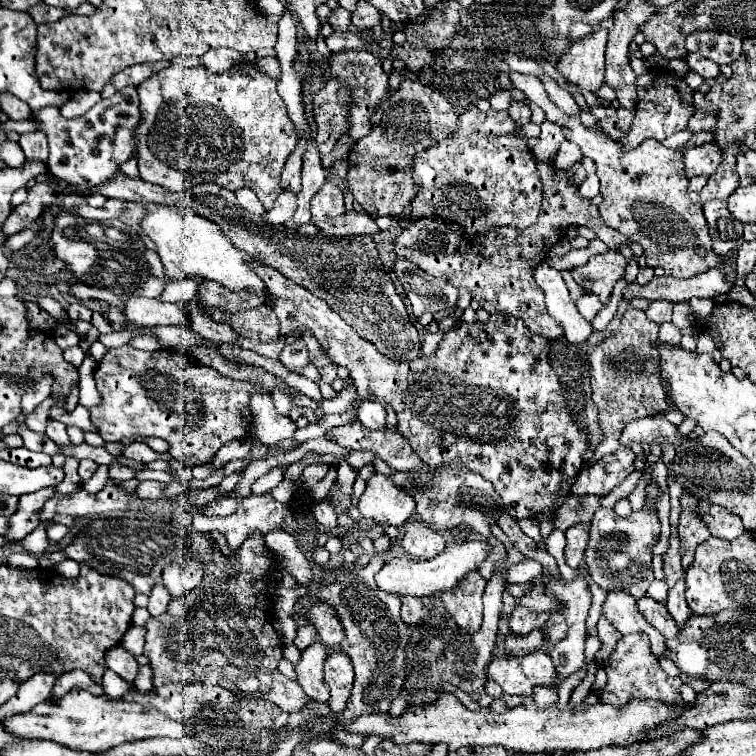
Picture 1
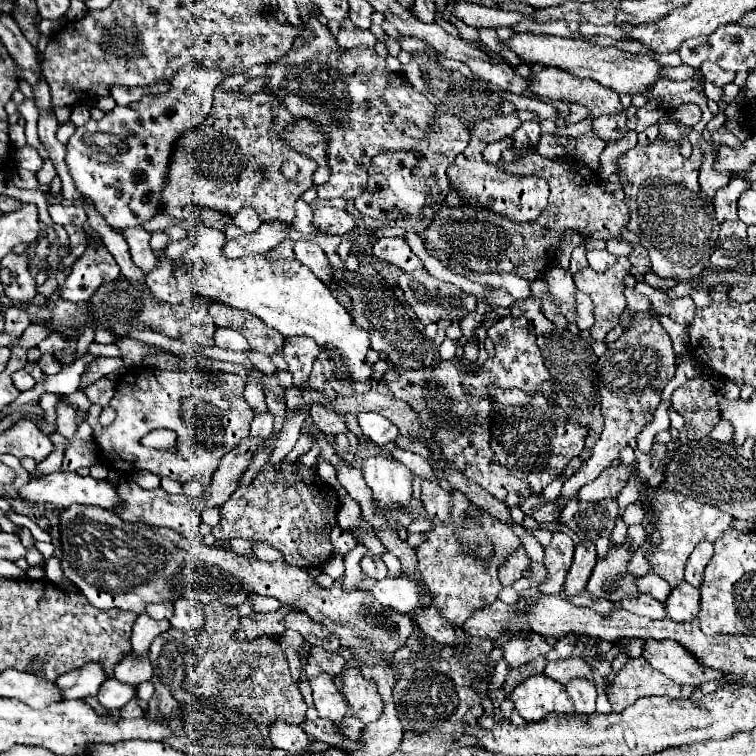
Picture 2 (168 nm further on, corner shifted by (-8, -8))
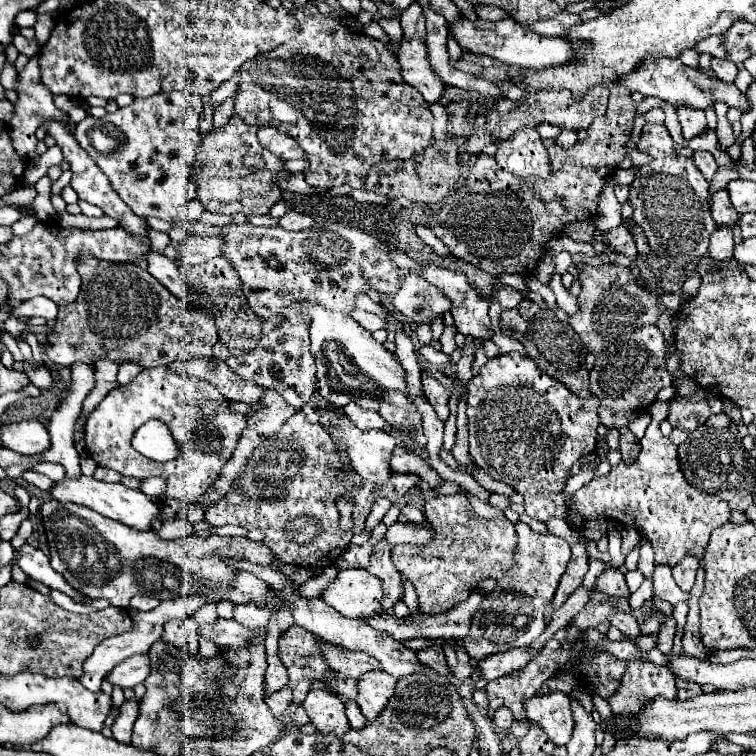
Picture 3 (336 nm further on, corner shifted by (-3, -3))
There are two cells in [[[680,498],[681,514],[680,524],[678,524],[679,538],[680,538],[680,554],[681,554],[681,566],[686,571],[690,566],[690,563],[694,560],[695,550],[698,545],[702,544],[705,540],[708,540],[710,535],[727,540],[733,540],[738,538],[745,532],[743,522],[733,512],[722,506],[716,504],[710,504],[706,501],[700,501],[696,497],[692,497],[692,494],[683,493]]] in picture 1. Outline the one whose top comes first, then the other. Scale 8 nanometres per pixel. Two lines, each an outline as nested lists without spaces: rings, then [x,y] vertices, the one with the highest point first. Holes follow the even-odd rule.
[[[683,493],[681,496],[680,505],[682,512],[679,520],[680,524],[677,527],[680,538],[681,566],[686,571],[694,560],[697,546],[708,540],[710,530],[697,517],[697,509],[702,501],[692,497],[692,494]]]
[[[703,501],[697,509],[697,517],[704,522],[710,530],[710,535],[714,537],[733,540],[745,532],[738,515],[716,504]]]

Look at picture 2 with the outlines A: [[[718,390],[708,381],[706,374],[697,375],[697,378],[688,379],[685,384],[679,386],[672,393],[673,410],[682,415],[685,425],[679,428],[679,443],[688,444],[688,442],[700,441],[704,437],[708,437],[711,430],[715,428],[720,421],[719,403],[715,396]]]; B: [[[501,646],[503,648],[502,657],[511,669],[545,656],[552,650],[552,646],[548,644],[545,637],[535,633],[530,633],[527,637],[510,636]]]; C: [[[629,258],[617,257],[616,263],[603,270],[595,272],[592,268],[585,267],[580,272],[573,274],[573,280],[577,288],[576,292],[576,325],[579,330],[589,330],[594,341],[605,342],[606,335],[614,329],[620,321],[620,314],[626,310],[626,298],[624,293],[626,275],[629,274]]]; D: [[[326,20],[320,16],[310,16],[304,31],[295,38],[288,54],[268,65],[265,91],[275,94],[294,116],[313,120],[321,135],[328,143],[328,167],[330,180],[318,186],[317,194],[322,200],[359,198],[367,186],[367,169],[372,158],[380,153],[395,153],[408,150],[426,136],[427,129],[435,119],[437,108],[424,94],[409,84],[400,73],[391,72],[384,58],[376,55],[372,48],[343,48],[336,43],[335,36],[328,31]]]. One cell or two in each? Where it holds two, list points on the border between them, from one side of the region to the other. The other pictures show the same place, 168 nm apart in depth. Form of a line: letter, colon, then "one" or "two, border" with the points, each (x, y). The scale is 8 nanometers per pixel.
A: one
B: one
C: two, border (577, 291), (579, 290), (585, 294), (591, 300), (594, 308), (594, 320), (589, 330)
D: one

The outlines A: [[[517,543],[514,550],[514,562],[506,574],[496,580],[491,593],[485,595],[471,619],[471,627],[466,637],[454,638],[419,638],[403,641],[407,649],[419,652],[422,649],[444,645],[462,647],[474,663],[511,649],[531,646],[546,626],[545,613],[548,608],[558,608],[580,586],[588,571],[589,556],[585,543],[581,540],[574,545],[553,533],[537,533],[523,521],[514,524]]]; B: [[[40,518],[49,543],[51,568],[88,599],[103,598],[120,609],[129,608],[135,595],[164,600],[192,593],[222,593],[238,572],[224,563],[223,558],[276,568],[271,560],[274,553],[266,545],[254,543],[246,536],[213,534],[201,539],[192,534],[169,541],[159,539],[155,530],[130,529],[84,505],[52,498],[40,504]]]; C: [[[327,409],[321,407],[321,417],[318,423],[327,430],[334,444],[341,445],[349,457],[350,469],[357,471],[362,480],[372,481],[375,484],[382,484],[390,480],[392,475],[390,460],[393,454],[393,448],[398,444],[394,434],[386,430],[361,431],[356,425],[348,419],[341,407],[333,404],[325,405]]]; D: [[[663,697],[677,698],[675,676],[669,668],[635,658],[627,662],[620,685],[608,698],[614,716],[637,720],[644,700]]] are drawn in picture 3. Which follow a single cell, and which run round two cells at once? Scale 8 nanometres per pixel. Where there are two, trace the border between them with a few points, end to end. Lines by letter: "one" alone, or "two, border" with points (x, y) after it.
A: two, border (570, 547), (570, 557), (558, 581), (551, 606)
B: one
C: one
D: one

